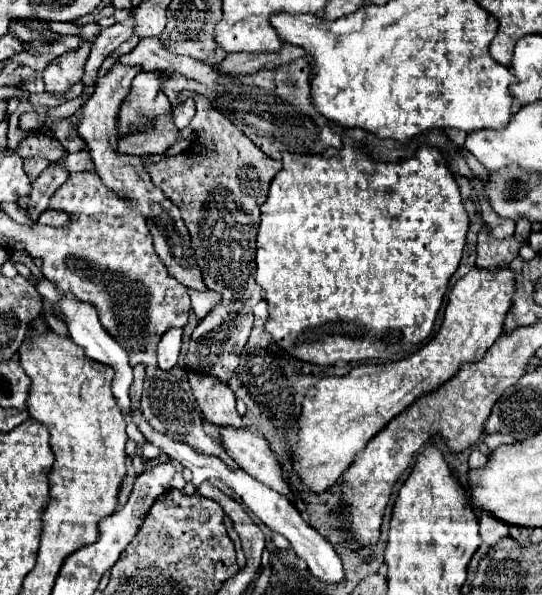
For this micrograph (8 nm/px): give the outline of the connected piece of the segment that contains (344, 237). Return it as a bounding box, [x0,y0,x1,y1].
[256,145,468,365]

